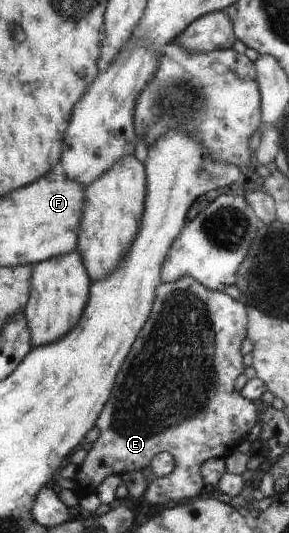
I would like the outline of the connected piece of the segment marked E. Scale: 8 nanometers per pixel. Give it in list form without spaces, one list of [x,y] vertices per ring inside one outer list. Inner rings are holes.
[[[189,276],[176,282],[161,283],[156,289],[156,298],[149,324],[145,324],[141,340],[133,344],[133,352],[129,354],[129,360],[125,360],[121,376],[117,376],[113,400],[109,400],[109,408],[100,413],[101,420],[96,421],[96,430],[100,433],[98,440],[88,446],[87,458],[73,479],[77,484],[74,493],[77,500],[90,493],[97,495],[97,489],[109,480],[109,476],[123,478],[127,472],[141,471],[161,452],[169,452],[179,468],[177,498],[173,498],[173,502],[183,503],[187,498],[195,498],[203,488],[201,466],[210,459],[225,459],[235,453],[241,438],[245,440],[257,422],[257,406],[233,388],[237,372],[239,376],[243,374],[240,349],[249,324],[245,306],[223,291],[206,288]]]

